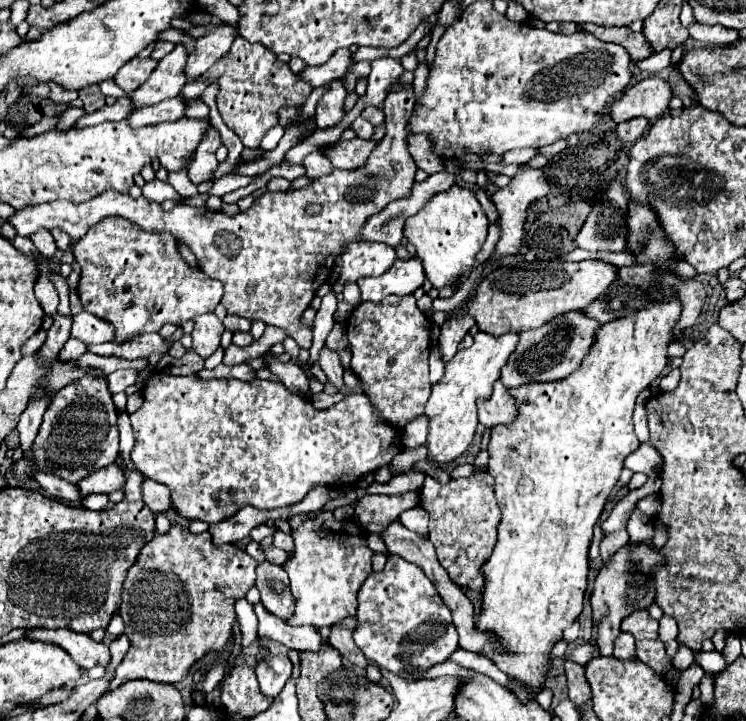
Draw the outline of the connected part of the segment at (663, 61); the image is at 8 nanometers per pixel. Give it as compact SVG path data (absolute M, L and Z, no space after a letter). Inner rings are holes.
M662 50L662 52L658 52L658 54L648 56L648 58L642 60L642 62L634 62L634 64L636 64L636 68L642 70L642 72L656 74L656 72L660 72L660 70L664 70L664 68L670 66L670 56L672 56L672 50Z

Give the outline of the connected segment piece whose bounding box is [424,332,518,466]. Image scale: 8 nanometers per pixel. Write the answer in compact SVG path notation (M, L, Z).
M478 332L474 336L474 344L466 350L456 352L456 356L446 364L442 380L432 384L432 396L426 402L426 410L424 410L424 416L428 418L426 460L430 464L436 464L436 466L450 464L468 448L478 426L476 400L488 398L492 394L492 384L500 378L500 368L506 364L508 356L514 352L516 340L518 340L518 334L494 338L484 332Z

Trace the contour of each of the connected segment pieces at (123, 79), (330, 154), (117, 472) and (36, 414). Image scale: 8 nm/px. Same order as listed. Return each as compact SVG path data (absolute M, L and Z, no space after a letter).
M132 58L128 64L124 64L124 68L120 68L120 72L116 72L114 82L126 92L134 92L140 84L144 84L148 80L148 76L152 74L152 70L156 68L156 60L152 58Z
M352 138L352 140L338 140L336 144L324 146L322 154L332 162L334 168L342 170L356 170L366 164L366 158L370 156L372 148L376 142L372 140L362 140L362 138Z
M116 464L104 466L100 470L96 470L94 474L86 476L84 480L80 480L76 484L76 488L80 490L82 496L88 494L110 494L118 488L124 486L124 474L120 468L116 468Z
M40 392L32 398L32 404L24 410L18 422L18 432L20 432L20 448L24 458L32 460L32 444L38 434L38 428L42 424L42 414L48 408L48 396L42 396Z

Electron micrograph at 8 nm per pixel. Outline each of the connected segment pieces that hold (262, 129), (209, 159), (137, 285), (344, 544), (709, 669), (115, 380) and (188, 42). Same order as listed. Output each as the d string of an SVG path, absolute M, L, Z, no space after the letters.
M238 36L230 48L230 52L226 56L222 56L208 72L204 72L198 80L204 80L208 86L216 84L218 86L218 94L216 94L216 106L218 112L224 120L224 124L234 130L234 134L242 140L242 144L246 148L258 148L262 136L278 124L278 112L284 106L302 106L306 102L306 98L312 92L312 86L302 80L300 76L292 74L292 70L288 68L288 64L280 62L276 58L276 54L268 48L264 48L262 44L250 44L248 40L244 40L242 36Z
M210 126L210 128L206 130L202 142L200 142L198 148L196 148L192 166L190 166L190 170L188 170L190 180L192 180L194 184L200 184L200 182L208 180L210 174L218 168L218 160L216 160L214 152L216 152L220 146L222 146L222 142L220 142L220 132L218 132L214 126Z
M120 216L100 220L72 246L72 254L82 268L78 294L84 310L114 324L116 344L144 332L158 332L164 324L180 326L194 316L214 312L222 300L220 280L190 268L182 260L172 234L144 232Z
M322 512L314 520L308 520L306 514L292 516L288 522L292 526L296 552L286 560L284 570L290 576L296 608L286 622L296 626L332 626L346 616L354 616L358 590L372 572L370 558L374 552L366 546L364 532L356 522L336 522L332 512Z
M716 650L711 652L696 652L694 660L706 673L717 674L726 667L723 654Z
M116 370L116 372L108 374L108 378L106 378L106 382L108 382L108 392L110 392L110 394L124 392L130 384L136 382L136 376L138 376L136 370Z
M172 28L162 30L158 36L158 41L184 42L184 46L188 48L188 52L192 52L192 44L196 44L194 38L190 38L188 34L184 34L184 32L180 32L180 30L172 30Z

